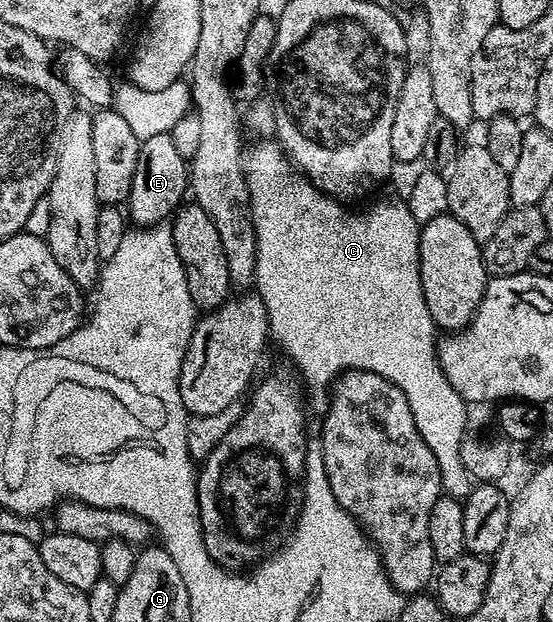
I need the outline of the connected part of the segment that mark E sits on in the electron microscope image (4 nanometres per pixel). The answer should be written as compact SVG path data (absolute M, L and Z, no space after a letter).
M163 132L154 134L154 138L146 138L140 145L138 166L134 170L134 182L126 201L131 223L136 226L163 225L181 207L189 188L190 164L182 154L178 154L172 135Z

